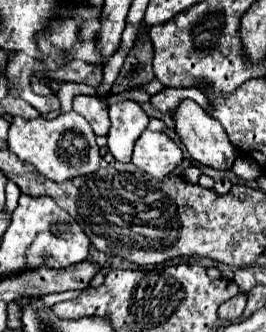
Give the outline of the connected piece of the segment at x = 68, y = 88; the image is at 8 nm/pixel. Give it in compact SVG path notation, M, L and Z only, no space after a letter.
M63 82L57 96L58 98L65 98L65 112L73 109L73 99L80 94L95 95L96 89L84 83Z

